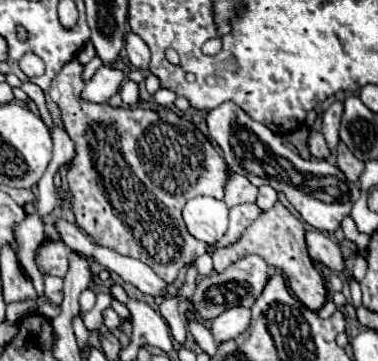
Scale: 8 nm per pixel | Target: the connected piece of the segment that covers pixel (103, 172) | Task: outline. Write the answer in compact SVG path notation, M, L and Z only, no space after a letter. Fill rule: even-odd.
M74 59L64 65L60 75L52 79L52 85L48 89L50 97L58 103L62 111L62 123L66 133L76 143L76 157L72 161L72 167L68 169L68 183L76 223L98 245L110 247L120 255L140 259L142 263L152 267L154 273L164 281L174 281L184 265L190 265L196 257L208 251L206 243L200 243L186 231L186 225L182 221L182 207L188 199L196 195L220 197L228 177L228 165L210 145L210 141L190 121L178 115L174 133L170 133L166 127L162 129L156 111L140 107L110 107L108 103L82 101L78 97L84 89L80 73L82 65ZM144 135L146 145L140 145L140 139Z

